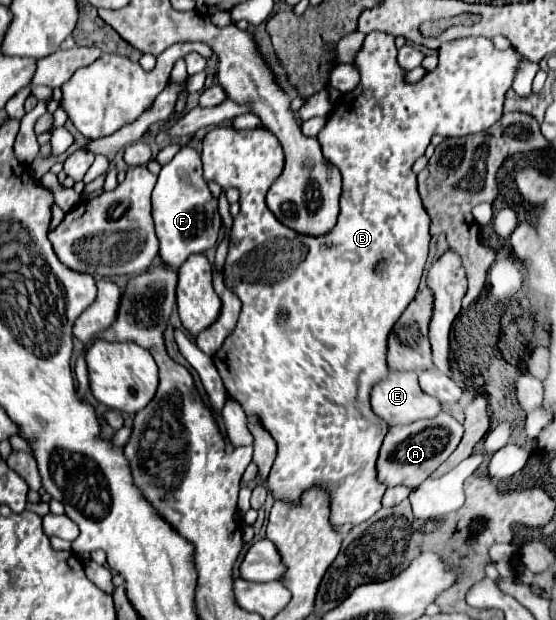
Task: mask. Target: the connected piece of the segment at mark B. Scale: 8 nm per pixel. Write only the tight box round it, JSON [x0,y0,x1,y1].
[201,31,523,525]

